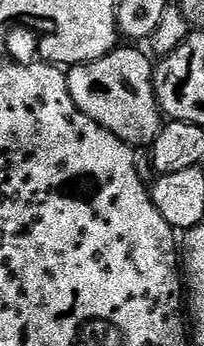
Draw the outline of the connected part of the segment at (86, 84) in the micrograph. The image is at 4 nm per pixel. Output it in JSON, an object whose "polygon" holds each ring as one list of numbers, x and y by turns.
{"polygon":[[116,47,96,61,70,66,66,70,69,95,73,95,73,103,89,115,89,119,117,135,117,139,126,145,147,147,161,128,161,110,154,91,153,61,139,50,142,48,123,48]]}

